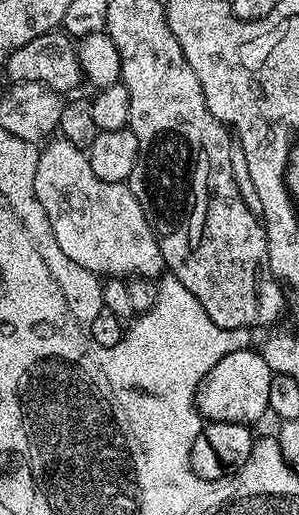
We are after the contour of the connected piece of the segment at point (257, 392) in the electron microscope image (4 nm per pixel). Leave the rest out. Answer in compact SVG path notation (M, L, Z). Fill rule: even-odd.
M248 347L233 351L227 354L215 367L210 369L205 375L205 379L199 385L198 391L195 392L195 407L199 411L199 416L208 422L224 421L225 423L237 423L248 427L254 426L254 421L259 421L263 416L268 416L269 410L269 383L272 379L271 368L265 363L262 352Z

